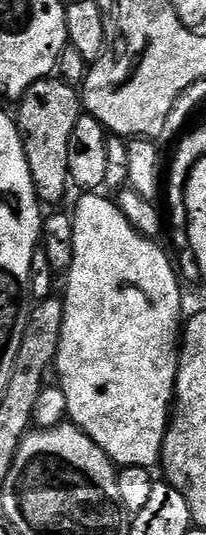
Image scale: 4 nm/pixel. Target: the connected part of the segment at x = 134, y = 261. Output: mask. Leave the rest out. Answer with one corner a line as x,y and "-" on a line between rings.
82,194
78,200
78,205
72,209
72,217
74,223
74,257
72,258
71,266
68,269
68,277
66,280
66,296
64,295
64,303
66,306
66,313
64,314
64,330
62,331
62,337
60,338
60,346
58,347
58,359
56,361
56,372
58,368
58,380
57,383
60,385
64,392
64,396
67,398
67,417
69,423
77,425
82,432
88,434
90,438
106,454
108,458
113,460
115,465
121,466
122,468
131,468
132,466
140,466
141,468
153,469
155,465
162,459
162,447
166,441
166,430
170,426
170,418
172,415
172,405
174,402
174,389
178,386
178,358
180,355
180,333
184,328
184,315
182,316
182,288
178,285
178,276
174,273
174,268
170,265
170,260
166,257
166,252
162,248
157,248
155,241
149,236
142,236
136,229
130,225
128,218
124,218
124,214
119,210
117,203
113,199
110,200
106,196
98,196
102,194

